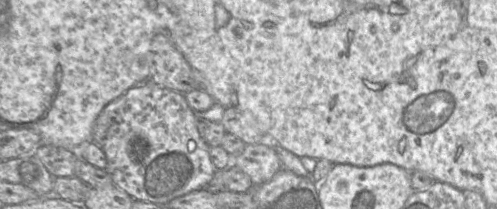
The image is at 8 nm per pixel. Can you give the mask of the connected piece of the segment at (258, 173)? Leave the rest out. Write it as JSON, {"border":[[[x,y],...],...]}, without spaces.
{"border":[[[246,144],[242,153],[233,156],[231,165],[249,175],[254,185],[269,181],[282,169],[278,154],[268,144]]]}

